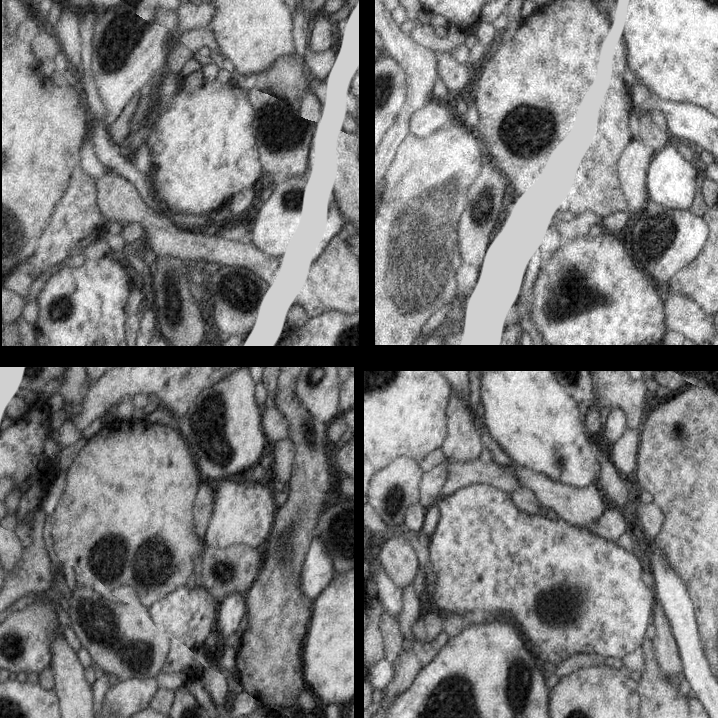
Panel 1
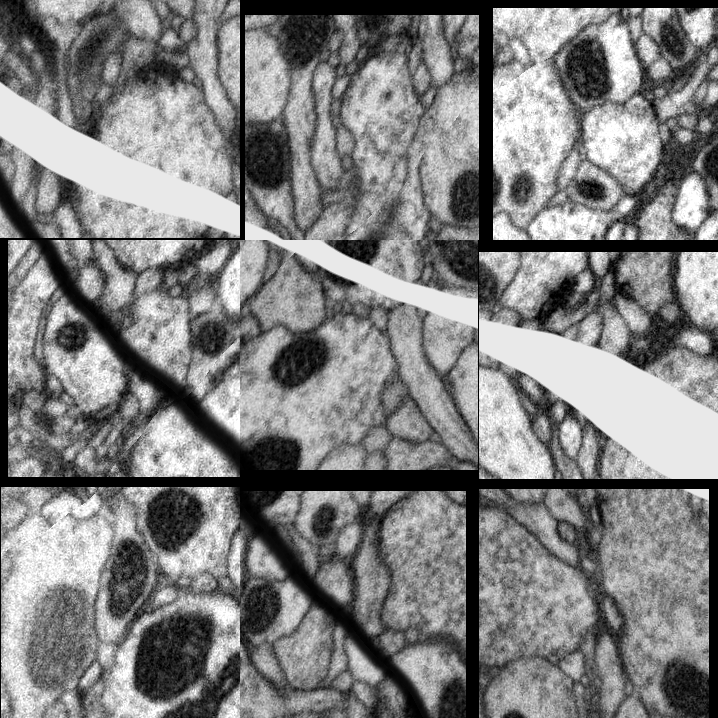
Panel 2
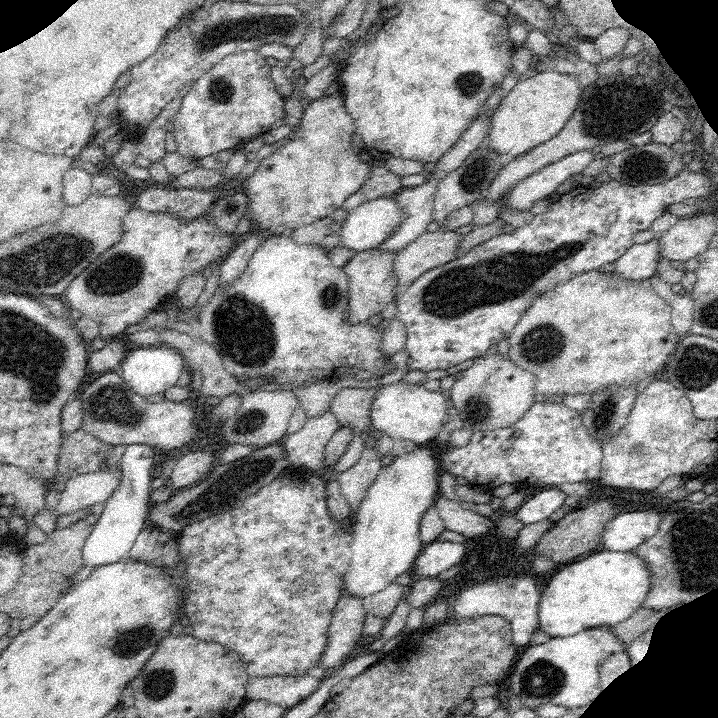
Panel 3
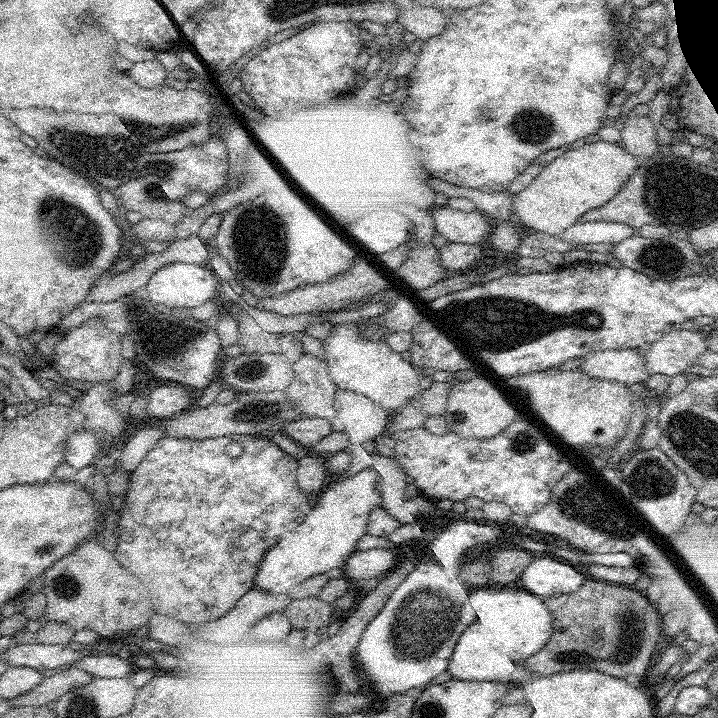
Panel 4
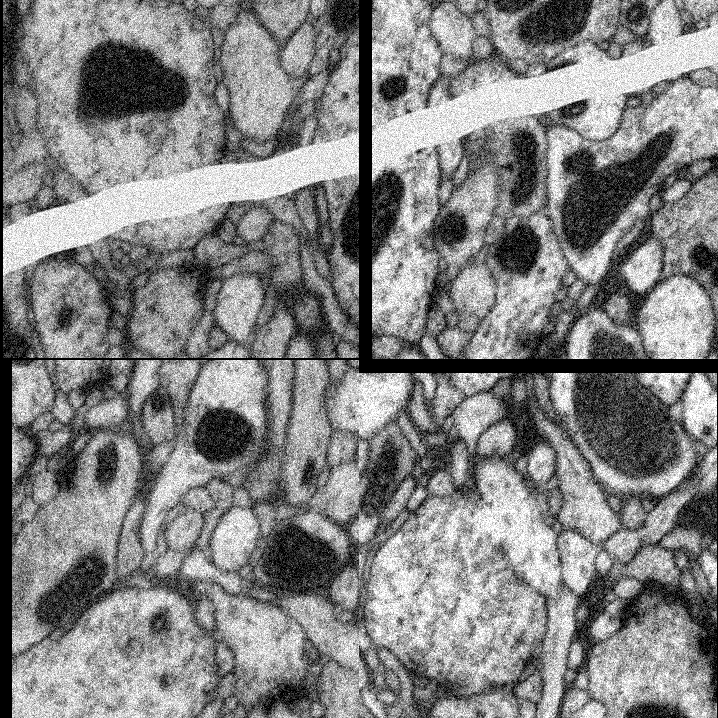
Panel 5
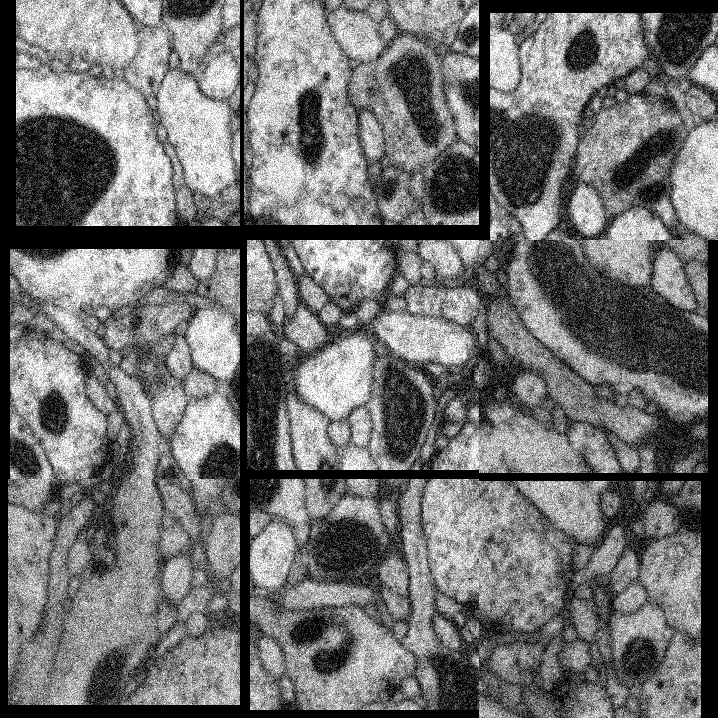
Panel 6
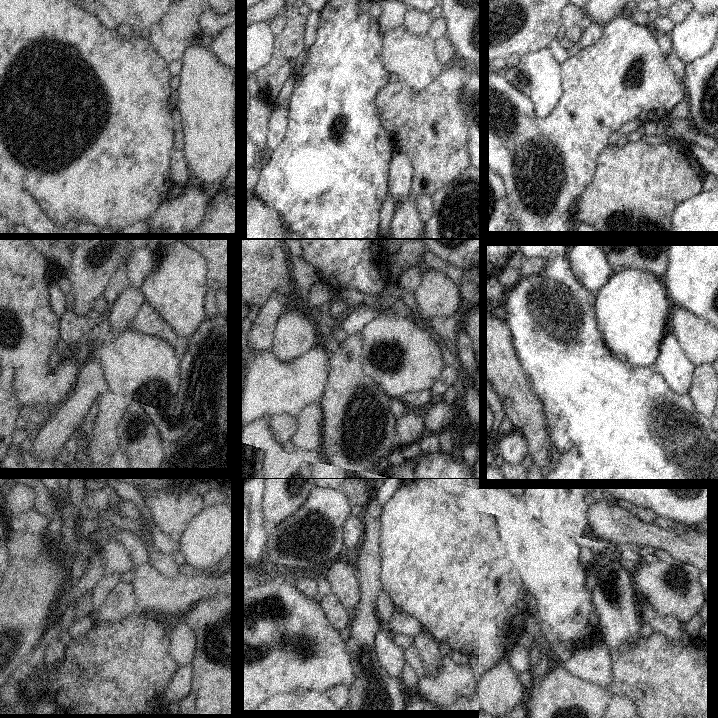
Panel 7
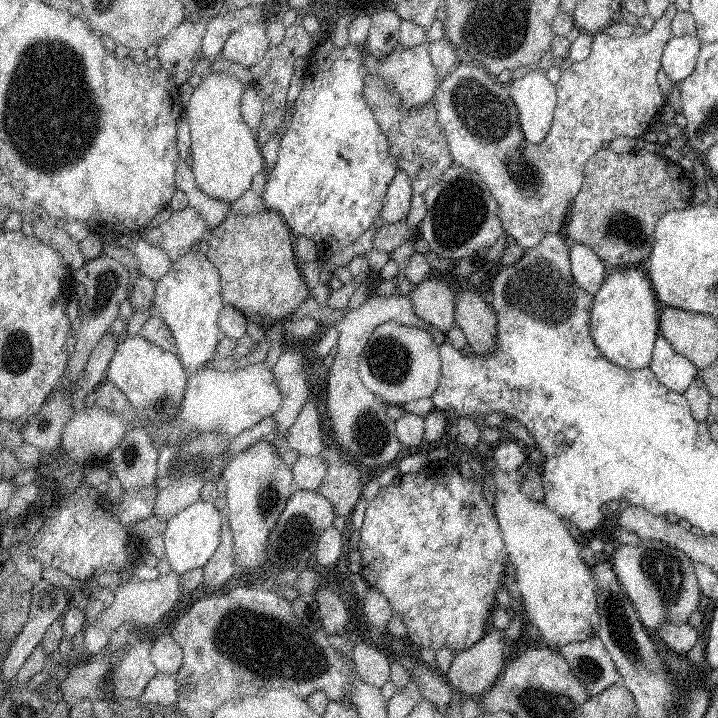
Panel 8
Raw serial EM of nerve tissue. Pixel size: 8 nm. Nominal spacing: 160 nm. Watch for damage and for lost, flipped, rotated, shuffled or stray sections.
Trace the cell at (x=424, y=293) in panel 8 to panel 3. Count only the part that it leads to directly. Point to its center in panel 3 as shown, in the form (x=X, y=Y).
(x=494, y=393)

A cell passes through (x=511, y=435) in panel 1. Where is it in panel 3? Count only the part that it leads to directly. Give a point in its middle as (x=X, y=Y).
(x=387, y=547)

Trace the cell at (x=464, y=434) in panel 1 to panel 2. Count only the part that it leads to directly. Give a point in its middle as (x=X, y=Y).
(x=407, y=422)

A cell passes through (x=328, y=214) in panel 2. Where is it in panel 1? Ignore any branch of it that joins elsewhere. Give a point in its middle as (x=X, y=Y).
(x=36, y=574)

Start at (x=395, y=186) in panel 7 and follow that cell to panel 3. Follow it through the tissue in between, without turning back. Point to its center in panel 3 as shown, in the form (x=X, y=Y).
(x=641, y=263)

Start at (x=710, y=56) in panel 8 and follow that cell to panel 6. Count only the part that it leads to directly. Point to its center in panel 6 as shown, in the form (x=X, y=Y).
(x=682, y=22)

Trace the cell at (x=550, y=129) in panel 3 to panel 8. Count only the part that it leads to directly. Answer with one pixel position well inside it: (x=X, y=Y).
(x=227, y=156)

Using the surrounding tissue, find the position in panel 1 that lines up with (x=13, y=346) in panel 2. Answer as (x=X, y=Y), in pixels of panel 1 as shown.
(x=7, y=317)

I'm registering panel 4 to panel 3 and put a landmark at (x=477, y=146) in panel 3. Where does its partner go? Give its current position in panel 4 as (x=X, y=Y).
(x=524, y=199)

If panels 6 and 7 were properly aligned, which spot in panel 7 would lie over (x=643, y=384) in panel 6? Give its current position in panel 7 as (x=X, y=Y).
(x=634, y=458)

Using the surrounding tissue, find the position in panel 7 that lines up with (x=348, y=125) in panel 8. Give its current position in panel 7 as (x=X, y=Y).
(x=343, y=119)

